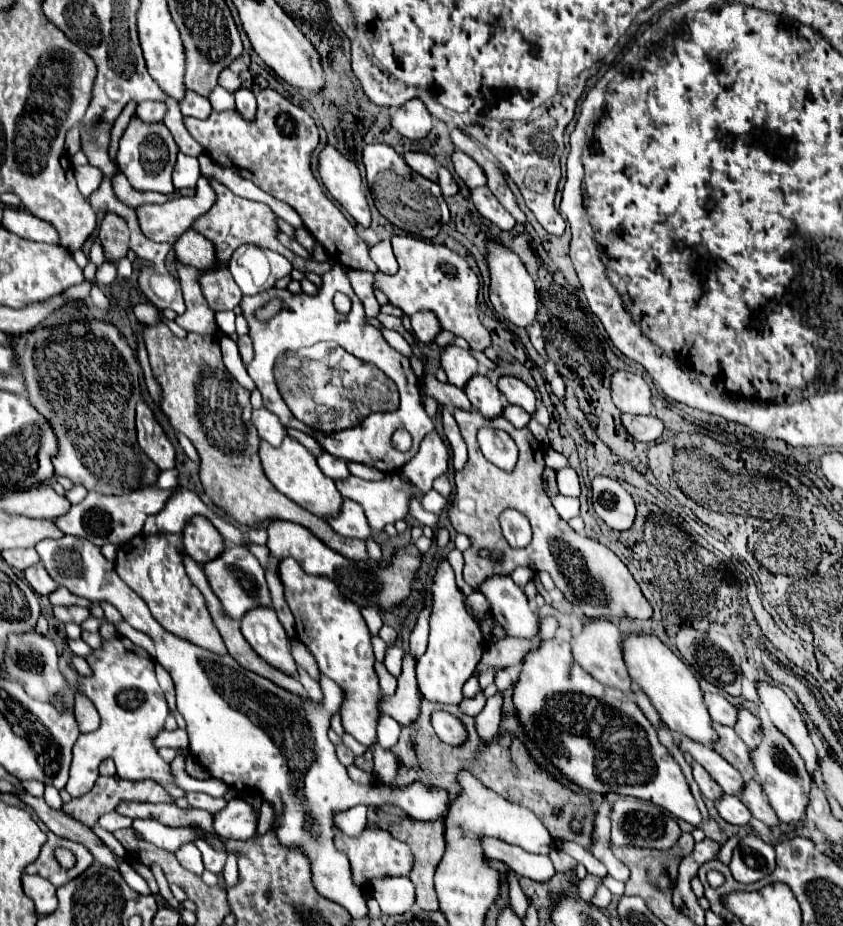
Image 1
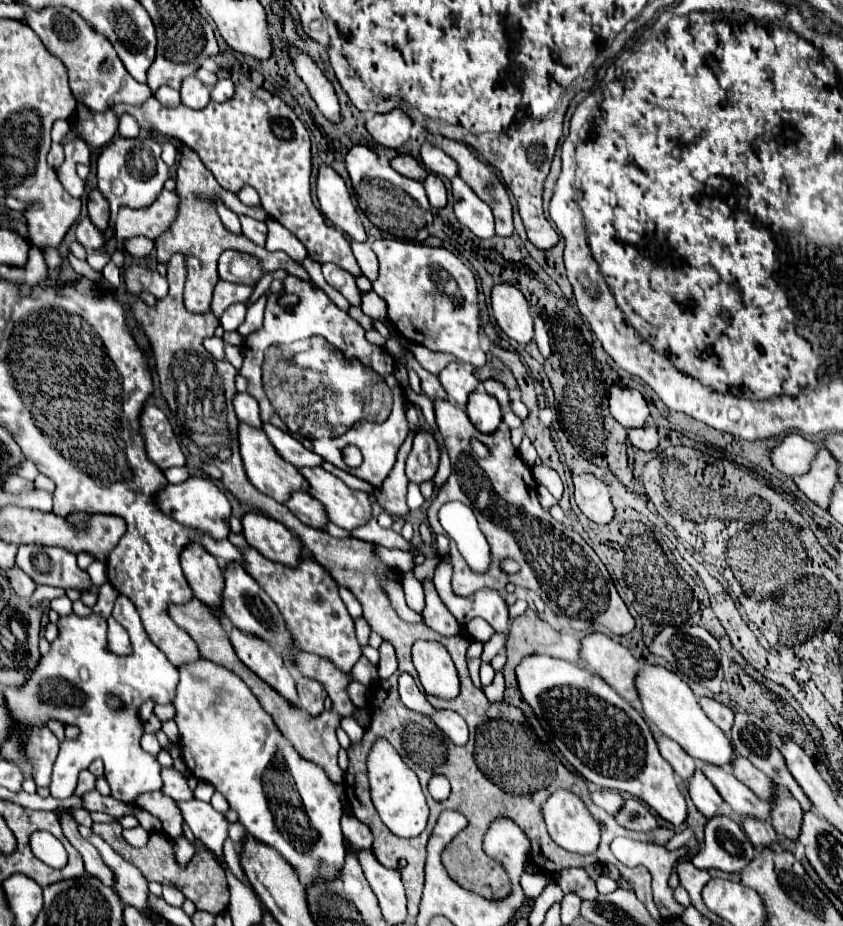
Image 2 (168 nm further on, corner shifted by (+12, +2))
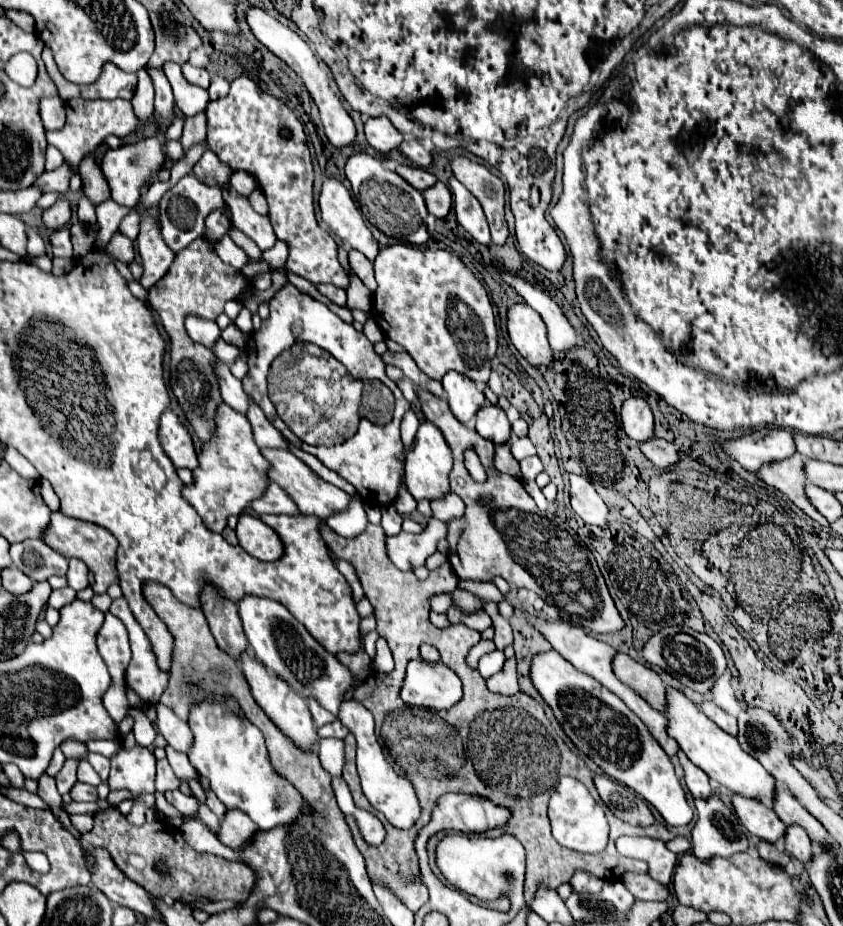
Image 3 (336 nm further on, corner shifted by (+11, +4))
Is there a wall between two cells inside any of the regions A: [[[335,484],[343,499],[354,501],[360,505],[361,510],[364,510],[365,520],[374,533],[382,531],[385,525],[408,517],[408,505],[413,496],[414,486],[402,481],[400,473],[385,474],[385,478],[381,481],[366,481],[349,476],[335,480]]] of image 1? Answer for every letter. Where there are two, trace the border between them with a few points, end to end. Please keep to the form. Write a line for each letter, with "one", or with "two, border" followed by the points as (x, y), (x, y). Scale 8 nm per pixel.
A: one

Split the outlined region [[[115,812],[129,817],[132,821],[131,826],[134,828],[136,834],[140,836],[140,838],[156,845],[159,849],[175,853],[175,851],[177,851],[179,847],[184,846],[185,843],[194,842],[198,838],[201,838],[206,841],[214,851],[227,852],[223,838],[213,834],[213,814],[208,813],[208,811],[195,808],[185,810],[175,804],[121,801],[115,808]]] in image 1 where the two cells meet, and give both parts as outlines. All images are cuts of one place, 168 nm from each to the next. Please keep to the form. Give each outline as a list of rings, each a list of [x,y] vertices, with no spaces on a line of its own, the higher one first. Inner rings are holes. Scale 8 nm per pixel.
[[[121,801],[115,808],[115,812],[129,817],[131,821],[139,818],[154,819],[168,827],[197,824],[204,831],[213,833],[213,814],[195,808],[185,810],[175,804]]]
[[[135,819],[131,826],[140,838],[156,845],[159,849],[175,853],[179,847],[196,841],[198,838],[206,841],[214,851],[227,852],[223,838],[204,831],[197,824],[185,827],[168,827],[154,819]]]

